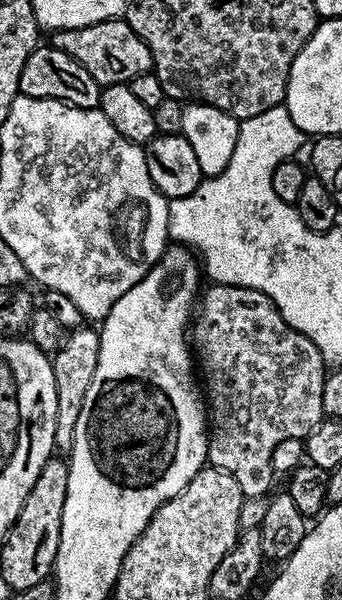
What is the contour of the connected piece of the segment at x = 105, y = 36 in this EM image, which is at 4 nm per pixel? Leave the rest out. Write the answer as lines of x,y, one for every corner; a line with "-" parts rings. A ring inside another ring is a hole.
123,18
103,20
81,28
62,28
53,31
51,36
51,47
70,54
70,58
74,58
74,62
86,66
86,70
90,70
90,75
102,86
128,84
134,78
138,78
138,74
153,71
152,55
146,42
142,42
142,38
138,38
138,34
134,34
128,21

